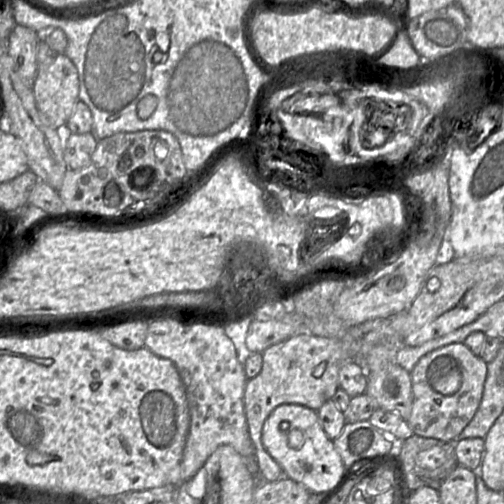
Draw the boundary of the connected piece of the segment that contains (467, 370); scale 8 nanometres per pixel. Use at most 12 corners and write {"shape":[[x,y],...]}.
{"shape":[[465,343],[411,372],[413,433],[455,442],[487,365]]}

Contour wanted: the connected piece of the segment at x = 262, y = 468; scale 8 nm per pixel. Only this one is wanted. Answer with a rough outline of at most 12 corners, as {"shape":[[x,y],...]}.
{"shape":[[390,319],[342,338],[298,332],[262,353],[244,412],[263,481],[284,476],[262,442],[283,404],[333,399],[339,370],[390,337]]}

